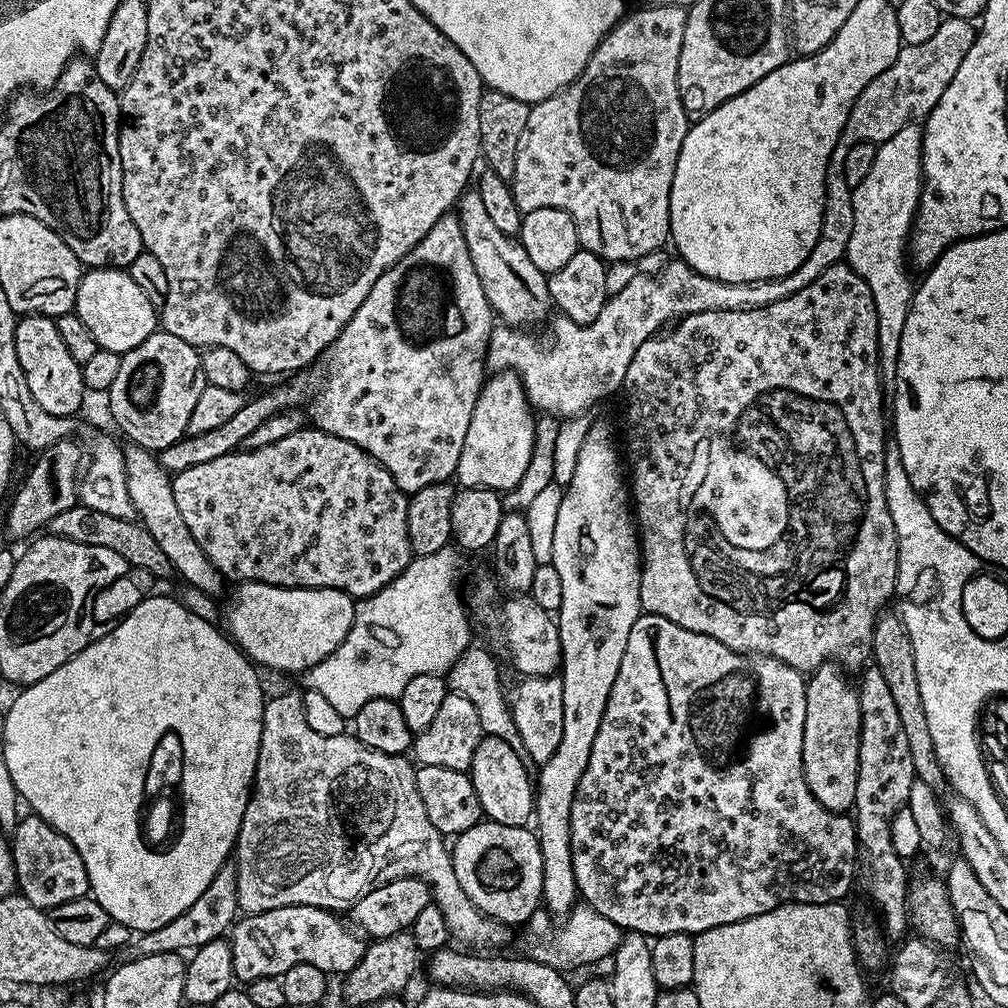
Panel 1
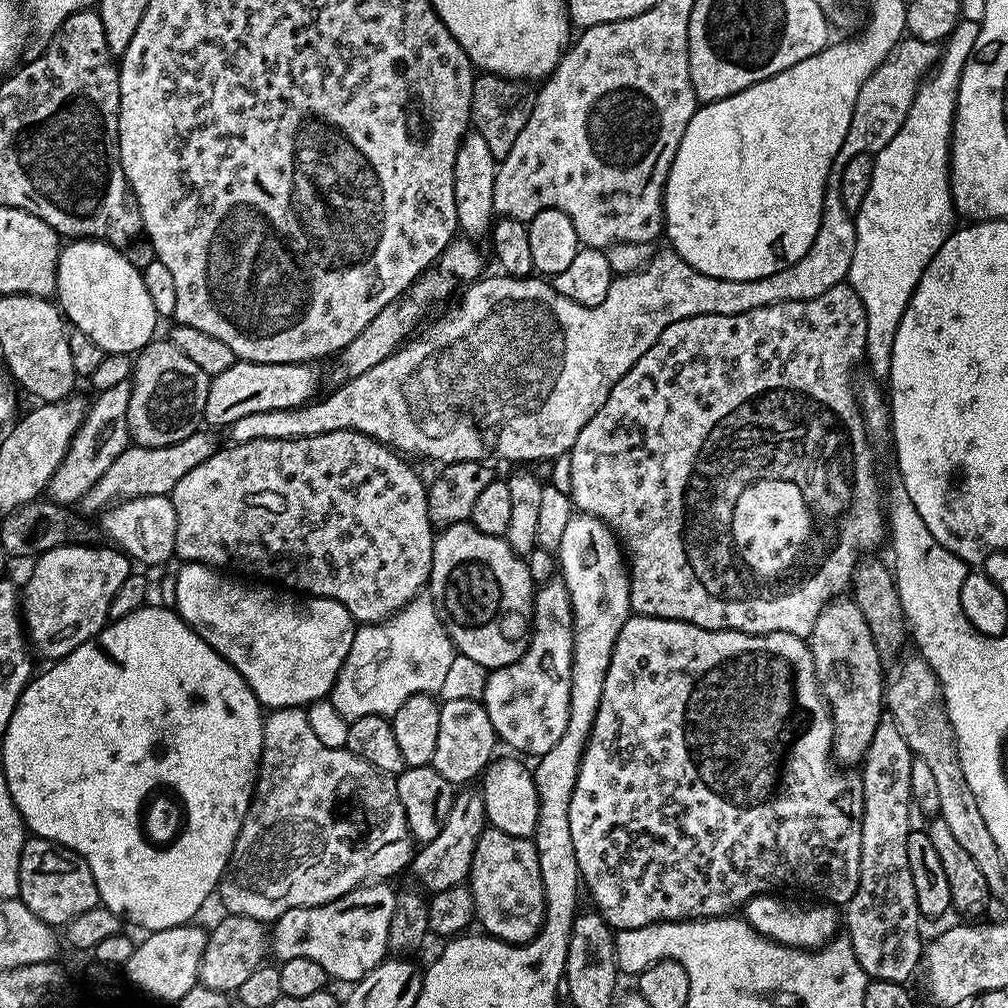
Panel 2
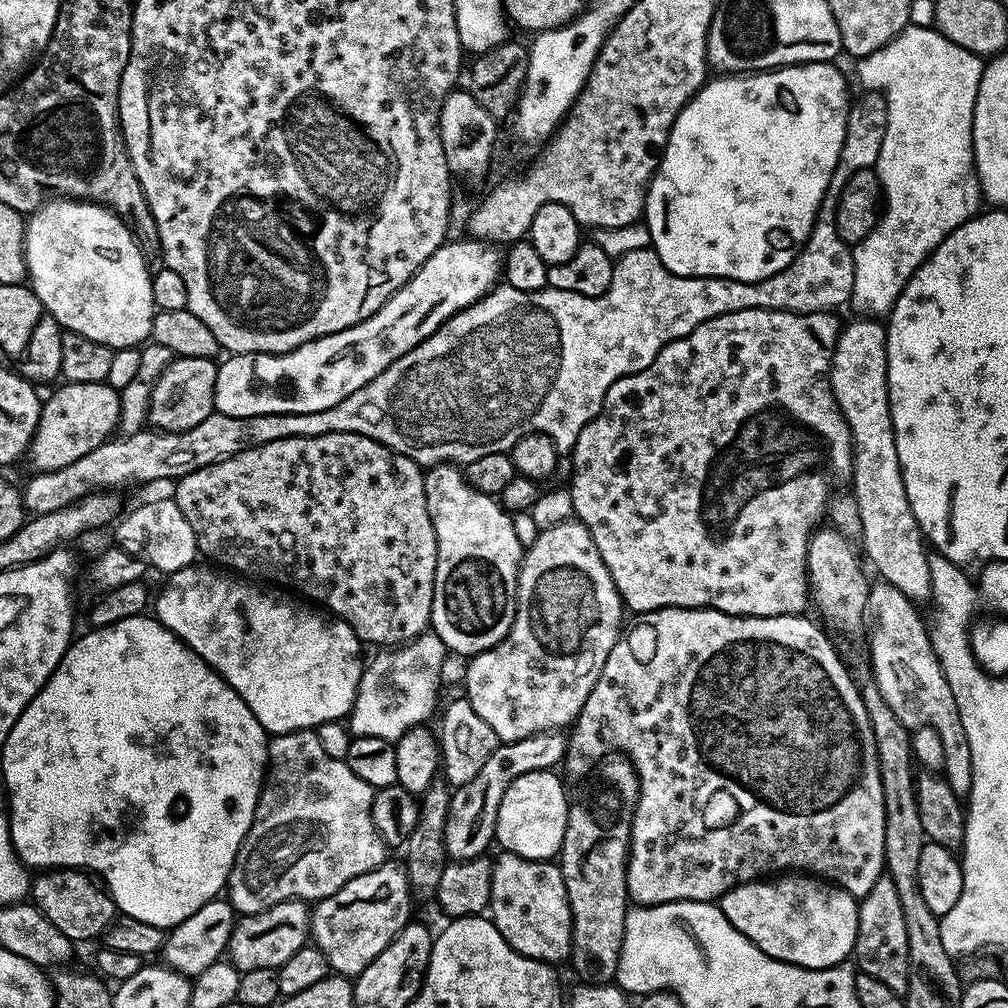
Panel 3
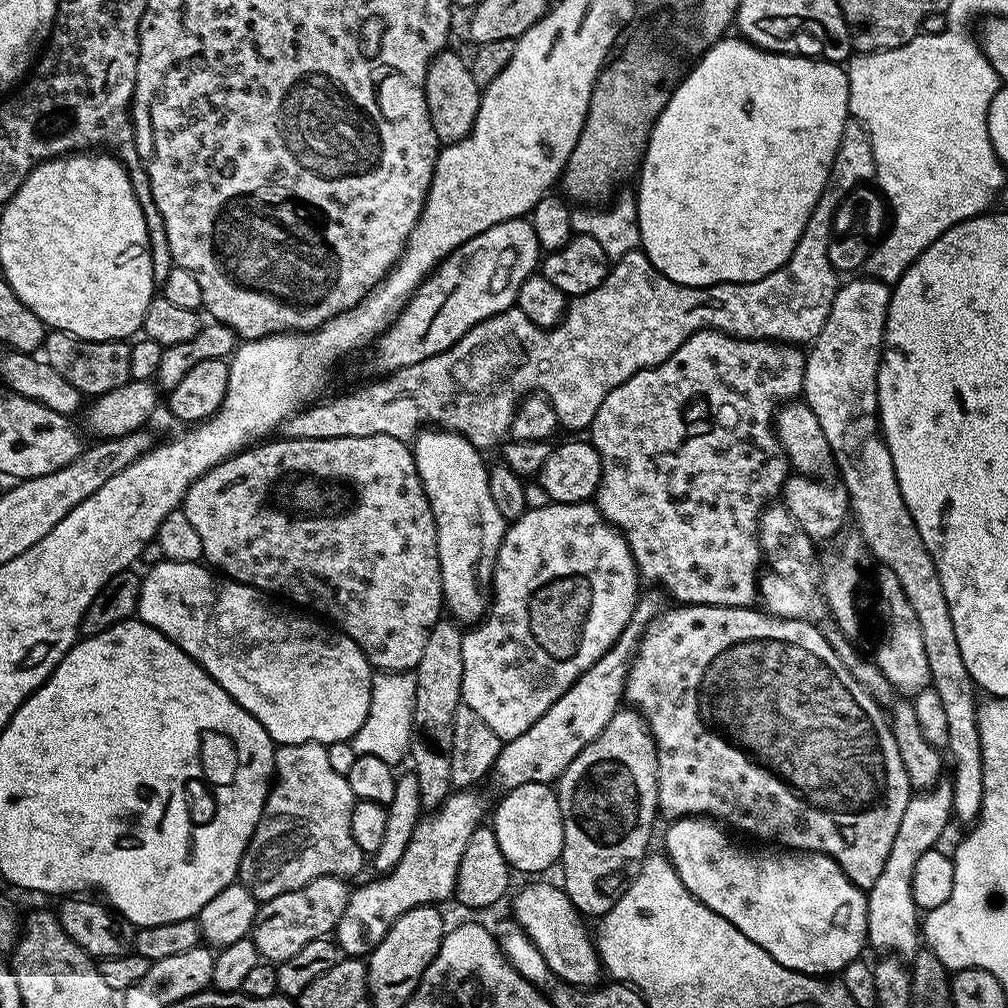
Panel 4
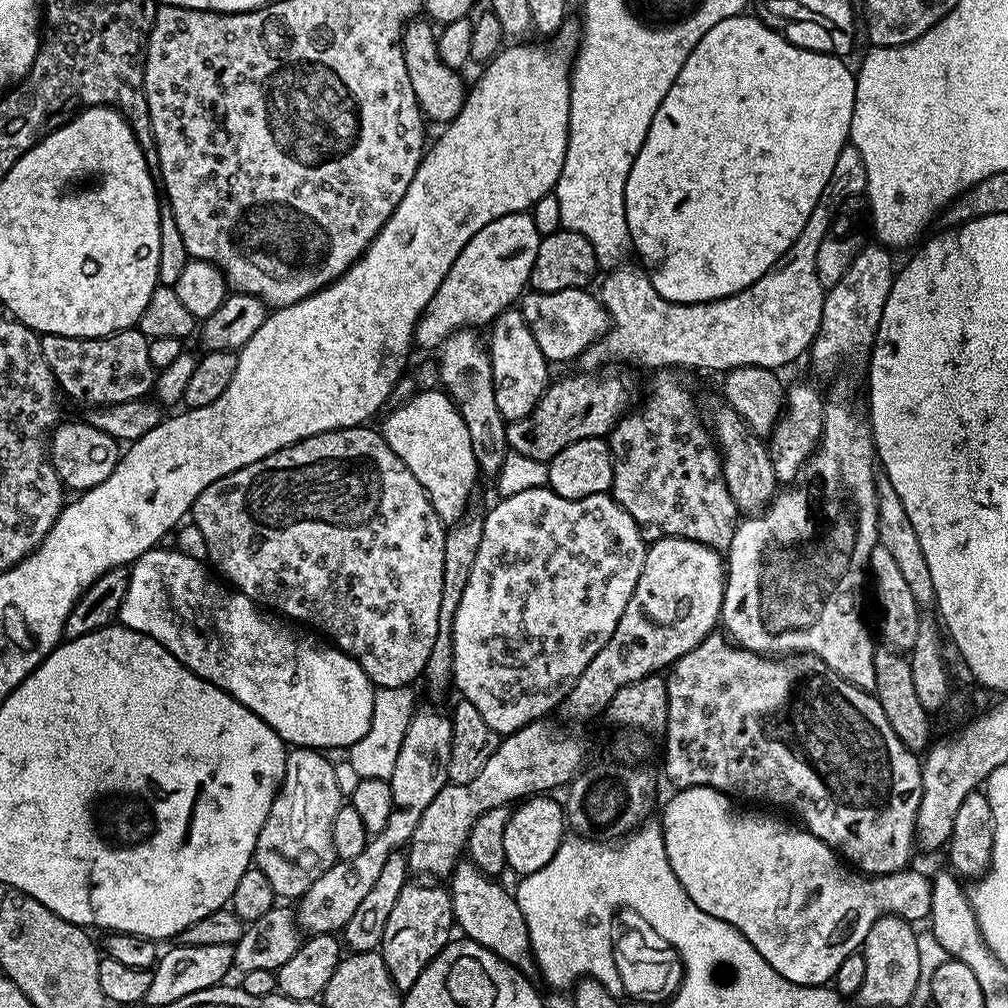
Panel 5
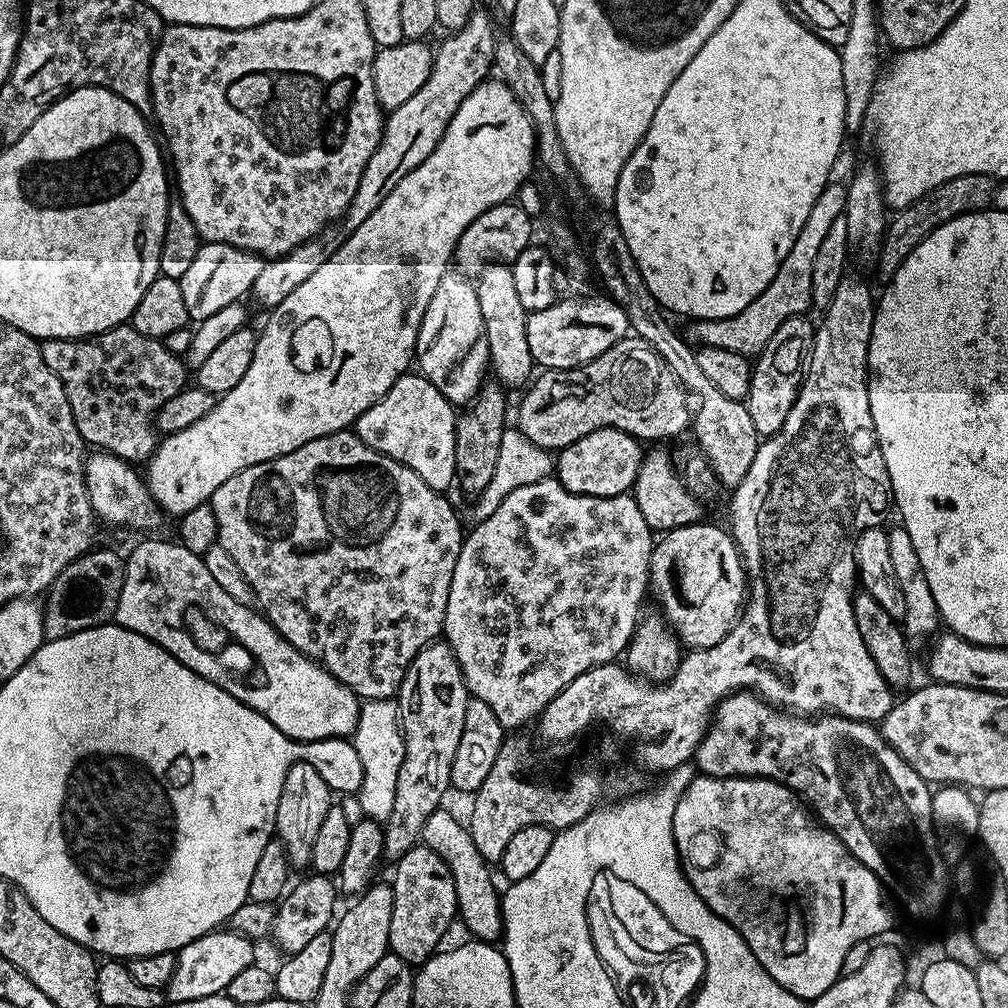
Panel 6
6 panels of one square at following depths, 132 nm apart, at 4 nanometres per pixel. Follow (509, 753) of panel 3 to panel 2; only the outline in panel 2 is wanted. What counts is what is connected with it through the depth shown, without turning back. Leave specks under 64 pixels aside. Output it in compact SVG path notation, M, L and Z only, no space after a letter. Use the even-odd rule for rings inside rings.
M460 790L455 793L452 809L442 830L438 830L438 838L423 845L413 855L410 872L416 875L417 882L415 881L415 883L425 893L450 890L454 886L464 884L468 879L470 862L474 858L474 846L478 846L478 838L484 833L486 827L483 791L468 791L472 790Z

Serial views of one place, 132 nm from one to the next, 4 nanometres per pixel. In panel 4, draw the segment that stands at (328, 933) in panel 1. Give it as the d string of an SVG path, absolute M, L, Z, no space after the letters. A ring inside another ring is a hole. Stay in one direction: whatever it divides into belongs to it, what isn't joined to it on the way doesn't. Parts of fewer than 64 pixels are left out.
M456 790L440 803L440 807L429 811L420 821L420 825L414 830L410 838L410 846L406 846L406 854L402 854L402 862L392 872L377 875L377 880L364 884L361 888L353 887L348 893L346 910L342 910L342 918L336 924L334 939L343 955L348 958L364 958L373 952L386 938L390 926L402 914L406 914L415 908L427 908L429 906L443 905L443 900L451 901L456 891L456 879L458 878L458 866L462 863L462 854L466 851L466 842L470 842L470 834L474 834L476 828L481 827L484 816L484 800L476 793L476 790Z

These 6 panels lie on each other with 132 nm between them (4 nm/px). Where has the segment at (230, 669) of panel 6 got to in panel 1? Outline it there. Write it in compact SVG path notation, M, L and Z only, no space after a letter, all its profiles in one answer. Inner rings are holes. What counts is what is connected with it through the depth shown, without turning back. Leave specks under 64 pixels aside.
M257 580L243 581L233 588L224 612L227 635L253 664L272 672L303 674L318 666L342 646L356 617L357 601L342 590L283 588Z

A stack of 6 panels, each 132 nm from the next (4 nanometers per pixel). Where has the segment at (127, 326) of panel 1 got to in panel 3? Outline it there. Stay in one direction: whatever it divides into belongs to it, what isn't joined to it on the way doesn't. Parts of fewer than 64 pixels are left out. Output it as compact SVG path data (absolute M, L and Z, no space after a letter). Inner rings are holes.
M53 198L36 209L27 217L24 226L24 261L28 267L27 283L32 292L40 299L44 311L48 312L57 320L61 329L77 332L86 338L94 338L94 342L102 342L112 349L134 348L143 345L152 334L152 319L158 311L152 293L152 277L148 264L142 258L140 247L136 245L136 238L131 228L109 208L103 204L94 204L90 200L70 200L67 198Z

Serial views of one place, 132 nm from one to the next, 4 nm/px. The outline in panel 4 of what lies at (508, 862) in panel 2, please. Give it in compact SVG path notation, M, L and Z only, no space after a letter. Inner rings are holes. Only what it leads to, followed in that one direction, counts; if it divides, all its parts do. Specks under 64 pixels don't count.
M528 884L516 897L513 895L511 919L538 946L538 954L546 958L550 970L558 974L560 980L581 986L592 986L602 976L602 965L596 954L593 937L584 929L585 917L570 902L563 887L556 884Z

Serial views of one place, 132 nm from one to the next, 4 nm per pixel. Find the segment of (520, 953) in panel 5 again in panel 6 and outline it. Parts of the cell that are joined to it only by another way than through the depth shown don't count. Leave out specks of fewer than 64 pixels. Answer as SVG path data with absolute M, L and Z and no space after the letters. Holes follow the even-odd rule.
M441 806L436 809L434 814L430 814L430 818L426 818L426 822L422 826L422 834L420 835L423 847L434 850L446 862L446 866L452 875L454 882L454 890L456 891L456 906L458 909L459 919L464 919L466 927L472 931L471 935L477 940L485 942L496 942L501 939L504 931L504 919L500 913L501 893L496 892L496 884L492 881L492 872L489 861L482 858L482 854L478 854L478 846L474 846L474 842L470 838L467 827L463 823L460 824L447 812L447 807Z

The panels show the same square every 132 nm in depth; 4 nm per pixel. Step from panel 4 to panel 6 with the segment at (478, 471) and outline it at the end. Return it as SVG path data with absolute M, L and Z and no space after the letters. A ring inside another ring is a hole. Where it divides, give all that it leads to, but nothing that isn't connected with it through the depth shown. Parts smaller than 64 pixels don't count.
M405 374L390 386L386 395L370 410L366 410L357 418L354 431L366 446L394 458L404 464L426 482L431 488L436 484L444 484L451 489L456 484L456 459L454 458L454 434L456 433L457 409L451 404L435 386L419 374Z

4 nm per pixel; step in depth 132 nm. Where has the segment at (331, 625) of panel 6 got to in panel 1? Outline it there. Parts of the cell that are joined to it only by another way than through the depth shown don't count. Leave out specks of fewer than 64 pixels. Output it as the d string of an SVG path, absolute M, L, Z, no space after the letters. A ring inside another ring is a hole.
M305 426L299 432L282 438L282 442L274 442L270 446L262 446L261 449L237 450L222 458L214 458L214 462L202 462L202 466L190 466L172 476L172 488L179 513L182 514L186 526L190 528L190 533L205 552L206 558L221 575L232 582L257 580L263 584L283 588L333 588L342 590L347 596L363 598L373 596L394 578L398 578L398 574L402 574L402 570L406 570L406 566L414 558L410 546L410 534L406 532L408 496L373 456L354 446L354 442L346 442L346 438L326 434L315 426Z

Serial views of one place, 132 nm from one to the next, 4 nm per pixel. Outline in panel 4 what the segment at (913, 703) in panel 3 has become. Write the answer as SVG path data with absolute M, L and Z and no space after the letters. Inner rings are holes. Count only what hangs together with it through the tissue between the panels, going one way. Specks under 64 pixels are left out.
M883 566L877 569L876 592L880 595L881 606L884 607L884 633L880 636L874 662L882 670L882 674L886 674L897 693L919 694L931 685L932 675L930 666L926 663L926 645L922 643L922 629L918 627L918 617L910 607L906 590L902 590L902 582L898 582L898 574Z

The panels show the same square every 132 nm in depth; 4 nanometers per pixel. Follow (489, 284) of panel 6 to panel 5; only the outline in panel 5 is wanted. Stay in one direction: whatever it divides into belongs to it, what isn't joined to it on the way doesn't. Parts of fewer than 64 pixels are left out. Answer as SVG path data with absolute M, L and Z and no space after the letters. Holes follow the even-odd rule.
M513 306L498 314L490 325L492 341L487 341L488 355L492 357L492 381L494 382L494 403L498 405L498 414L505 422L526 418L530 410L536 408L541 394L548 389L550 362L538 350L534 334L526 326L519 307Z

